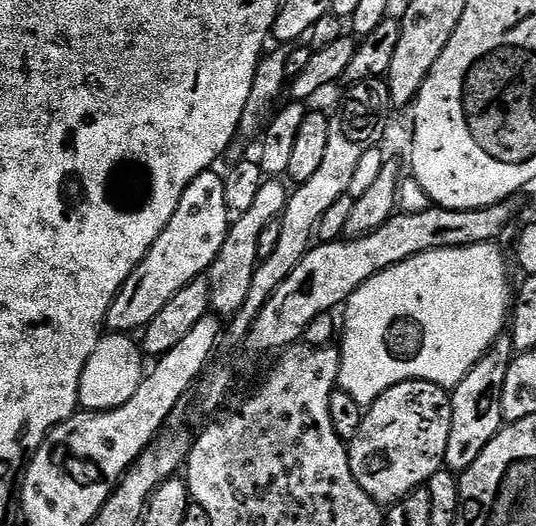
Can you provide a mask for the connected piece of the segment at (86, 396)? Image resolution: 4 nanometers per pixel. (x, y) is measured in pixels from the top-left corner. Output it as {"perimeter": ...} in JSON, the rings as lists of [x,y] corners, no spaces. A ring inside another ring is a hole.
{"perimeter":[[[111,331],[105,333],[97,342],[96,348],[88,358],[88,364],[84,366],[78,385],[78,403],[81,409],[115,410],[135,396],[146,375],[146,360],[141,345],[131,338],[133,337],[127,333]]]}

